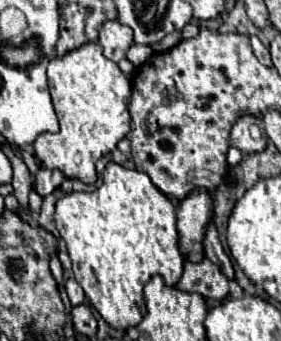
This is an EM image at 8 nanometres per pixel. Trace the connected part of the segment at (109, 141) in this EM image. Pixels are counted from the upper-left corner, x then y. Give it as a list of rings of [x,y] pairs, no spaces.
[[[85,43],[63,57],[53,57],[47,67],[49,91],[55,113],[59,117],[59,133],[39,135],[33,143],[35,157],[49,169],[59,169],[71,179],[95,183],[95,163],[111,153],[115,145],[129,133],[131,119],[127,113],[131,81],[121,73],[119,65],[103,55],[99,43]]]

